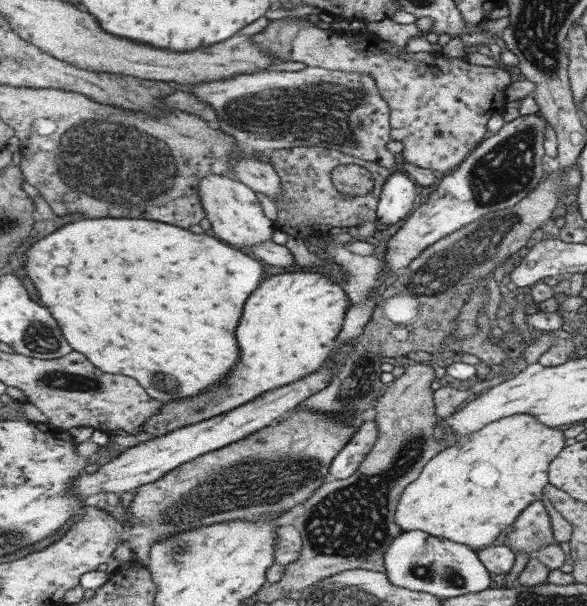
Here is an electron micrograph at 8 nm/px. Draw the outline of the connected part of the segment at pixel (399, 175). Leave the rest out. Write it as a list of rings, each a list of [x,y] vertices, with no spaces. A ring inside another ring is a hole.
[[[394,169],[385,183],[377,215],[379,223],[394,225],[403,223],[414,211],[420,185],[416,185],[406,171]]]

